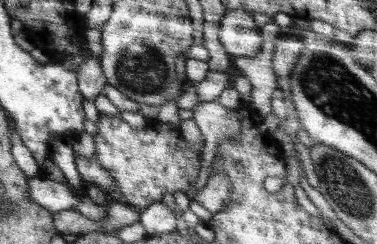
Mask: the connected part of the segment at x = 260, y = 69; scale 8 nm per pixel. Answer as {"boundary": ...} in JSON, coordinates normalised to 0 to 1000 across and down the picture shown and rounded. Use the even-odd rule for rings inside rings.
{"boundary":[[[623,230],[613,250],[615,275],[637,295],[639,307],[658,320],[668,348],[668,414],[663,434],[682,455],[684,475],[695,488],[721,455],[716,414],[732,369],[727,332],[727,287],[721,262],[695,238],[647,238],[647,230]]]}

